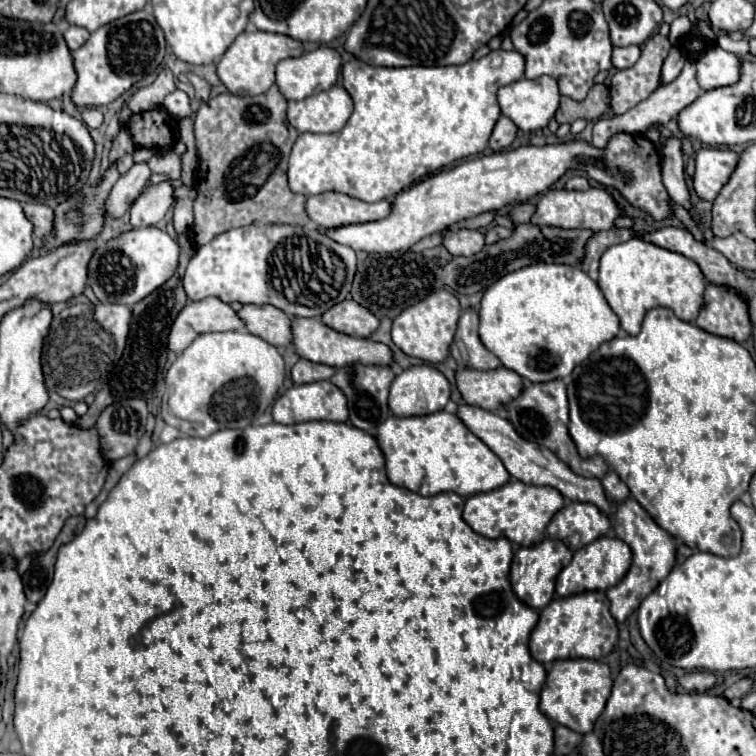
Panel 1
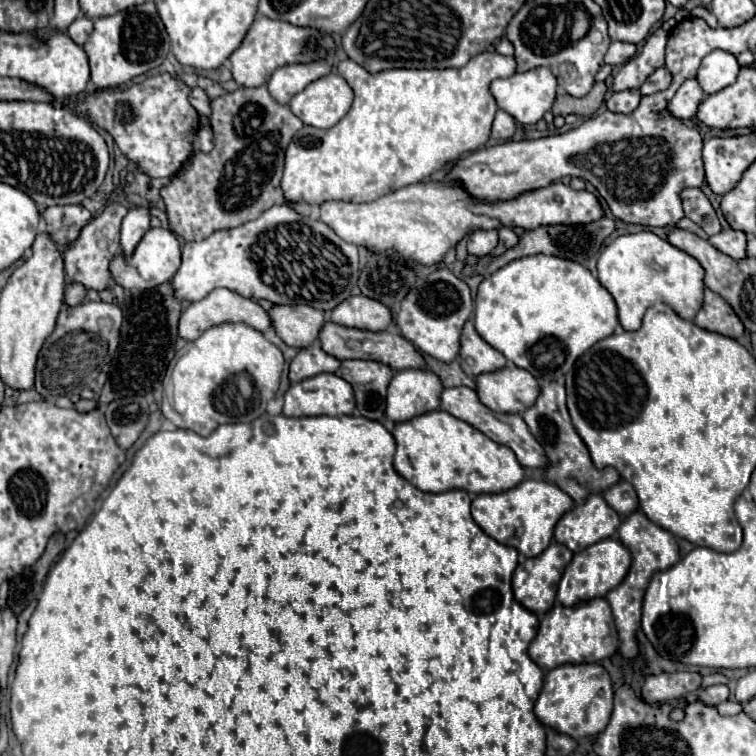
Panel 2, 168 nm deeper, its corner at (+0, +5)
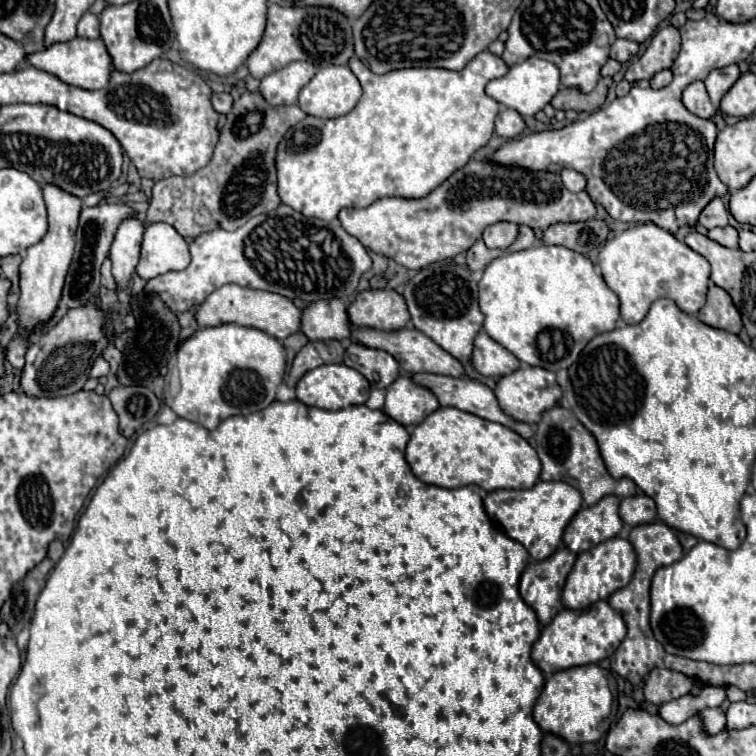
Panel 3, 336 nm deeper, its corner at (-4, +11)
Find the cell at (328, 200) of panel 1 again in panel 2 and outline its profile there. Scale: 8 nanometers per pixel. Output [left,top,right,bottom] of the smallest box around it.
[319,180,603,266]

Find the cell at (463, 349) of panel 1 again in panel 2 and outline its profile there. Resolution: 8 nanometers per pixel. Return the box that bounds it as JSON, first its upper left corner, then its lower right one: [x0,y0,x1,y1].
[457,320,507,378]

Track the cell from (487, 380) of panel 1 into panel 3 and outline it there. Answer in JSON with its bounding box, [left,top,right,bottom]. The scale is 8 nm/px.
[495,366,561,424]

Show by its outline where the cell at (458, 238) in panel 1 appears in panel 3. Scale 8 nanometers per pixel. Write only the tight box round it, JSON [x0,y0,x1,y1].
[483,222,517,250]

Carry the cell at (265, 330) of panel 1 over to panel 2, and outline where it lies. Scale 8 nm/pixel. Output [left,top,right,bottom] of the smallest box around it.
[269,306,325,348]

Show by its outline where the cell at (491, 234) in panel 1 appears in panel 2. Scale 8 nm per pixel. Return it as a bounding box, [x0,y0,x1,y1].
[491,228,519,256]

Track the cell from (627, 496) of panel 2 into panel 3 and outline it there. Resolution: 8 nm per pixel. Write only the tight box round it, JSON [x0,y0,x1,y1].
[621,494,655,526]

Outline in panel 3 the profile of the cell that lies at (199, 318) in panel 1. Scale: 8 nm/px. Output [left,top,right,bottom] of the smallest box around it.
[195,284,301,340]

